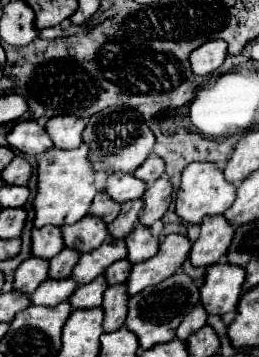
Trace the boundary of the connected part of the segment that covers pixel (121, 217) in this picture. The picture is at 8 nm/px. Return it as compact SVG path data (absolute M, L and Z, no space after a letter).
M142 198L122 202L122 210L120 210L120 214L116 216L116 220L112 220L112 222L108 224L110 234L116 236L116 238L126 238L126 236L134 230L134 226L140 222L142 208L144 208Z

